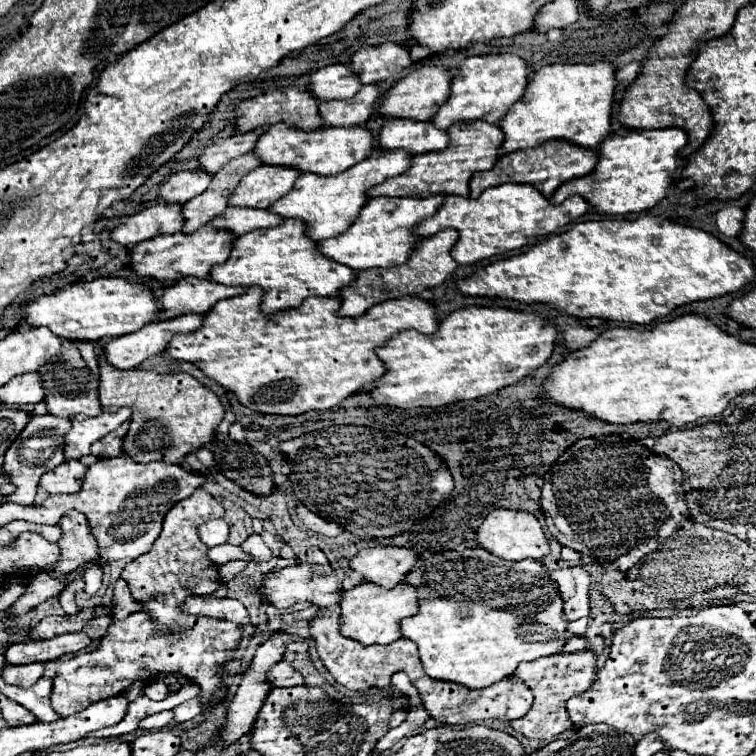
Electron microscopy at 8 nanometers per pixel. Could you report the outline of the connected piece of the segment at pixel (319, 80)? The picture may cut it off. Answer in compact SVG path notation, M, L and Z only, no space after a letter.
M331 64L325 68L319 68L311 76L311 86L309 90L319 98L319 100L347 100L357 94L361 88L361 80L357 74L353 74L351 66L347 64Z

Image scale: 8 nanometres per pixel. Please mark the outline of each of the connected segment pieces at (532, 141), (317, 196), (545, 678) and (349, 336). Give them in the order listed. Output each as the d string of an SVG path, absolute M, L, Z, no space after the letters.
M593 62L593 64L549 64L537 70L537 74L531 78L525 96L511 106L509 114L499 122L505 142L501 146L501 154L533 148L541 142L563 138L569 142L575 142L579 146L597 148L611 132L611 108L613 108L613 96L615 96L615 68L609 62Z
M381 150L365 158L361 164L355 164L349 170L333 176L301 172L299 178L295 180L293 190L275 202L271 206L271 212L283 218L301 218L309 226L309 236L317 242L325 238L333 238L345 232L357 220L357 214L369 200L367 190L377 184L383 184L387 178L403 174L409 168L411 158L413 156L407 150Z
M591 650L573 654L553 654L533 662L521 662L521 666L517 666L515 670L515 676L521 678L533 690L535 702L523 718L511 720L509 724L531 740L543 740L543 742L553 740L561 732L569 730L573 724L569 722L569 712L565 706L567 700L579 692L585 692L593 684L595 674L597 674L597 656Z
M247 288L245 294L221 300L207 312L203 326L191 334L177 334L165 354L169 358L193 362L199 370L203 370L209 378L231 390L239 402L255 412L263 414L303 414L309 410L329 410L335 408L347 396L365 390L371 386L381 374L385 374L385 366L377 360L375 348L389 342L389 338L403 330L417 330L421 334L433 334L437 330L437 308L421 300L417 296L403 296L395 300L381 302L369 308L359 318L343 318L339 316L339 298L307 298L299 308L279 310L275 314L261 312L261 288Z

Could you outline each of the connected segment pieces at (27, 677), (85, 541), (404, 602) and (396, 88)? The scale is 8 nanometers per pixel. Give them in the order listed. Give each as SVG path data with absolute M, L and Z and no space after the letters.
M23 664L23 666L5 666L5 682L19 686L19 688L29 688L33 686L39 678L43 676L43 664Z
M71 510L63 514L63 520L59 522L59 526L63 528L63 536L59 540L61 558L59 558L59 564L55 566L57 576L69 574L79 566L83 566L85 562L99 558L97 538L93 538L93 532L85 514Z
M361 582L355 588L343 592L339 630L343 636L353 638L361 644L391 644L393 640L399 640L403 636L399 630L401 620L417 614L417 610L419 596L415 586L401 582L393 590L381 590L381 586L373 586L373 582Z
M421 66L393 84L379 104L379 114L387 118L411 118L411 120L431 120L435 110L439 110L451 94L451 72L447 66Z

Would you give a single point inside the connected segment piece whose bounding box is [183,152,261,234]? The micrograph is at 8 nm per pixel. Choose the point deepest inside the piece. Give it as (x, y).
(199, 212)

